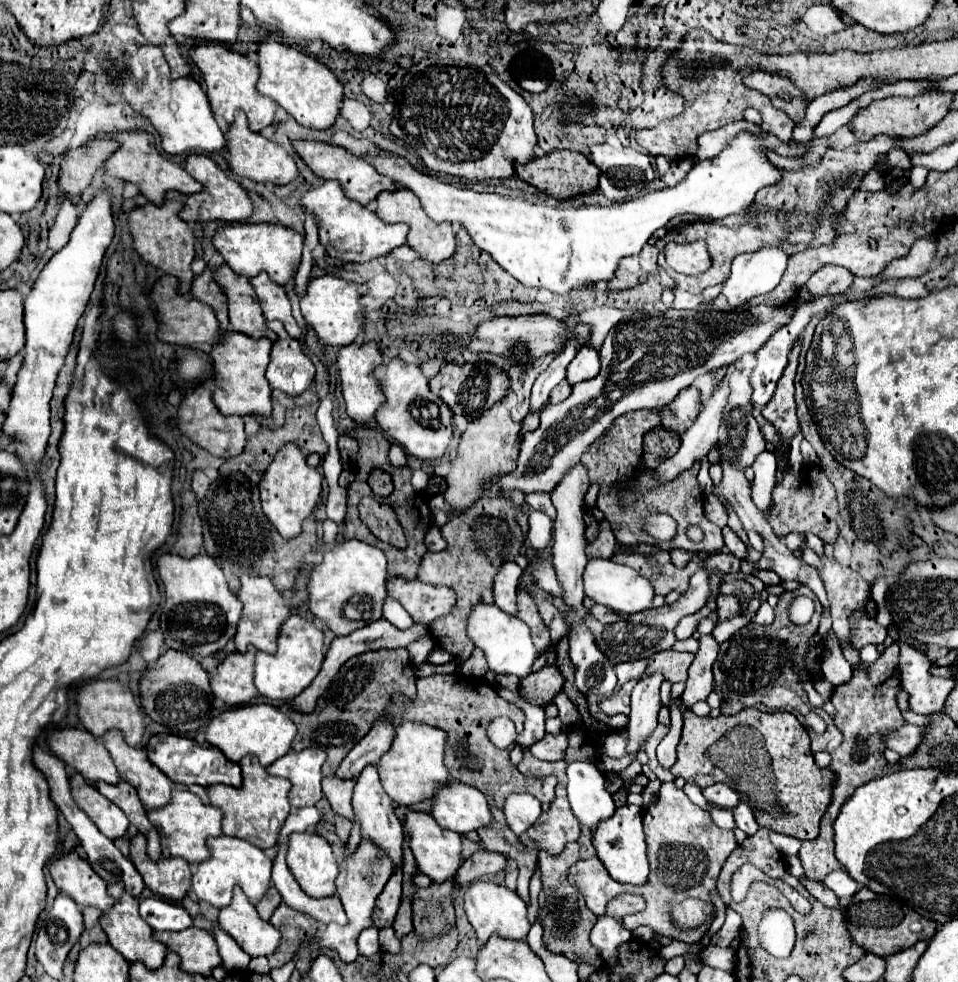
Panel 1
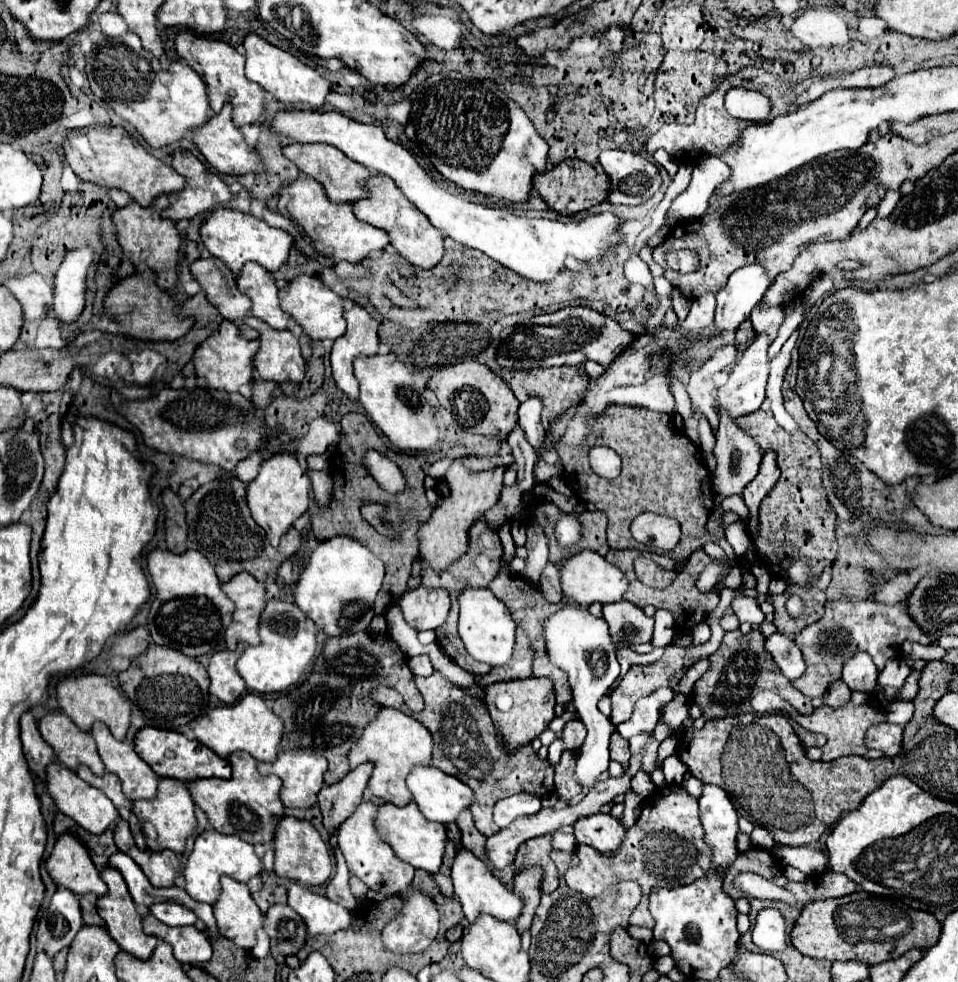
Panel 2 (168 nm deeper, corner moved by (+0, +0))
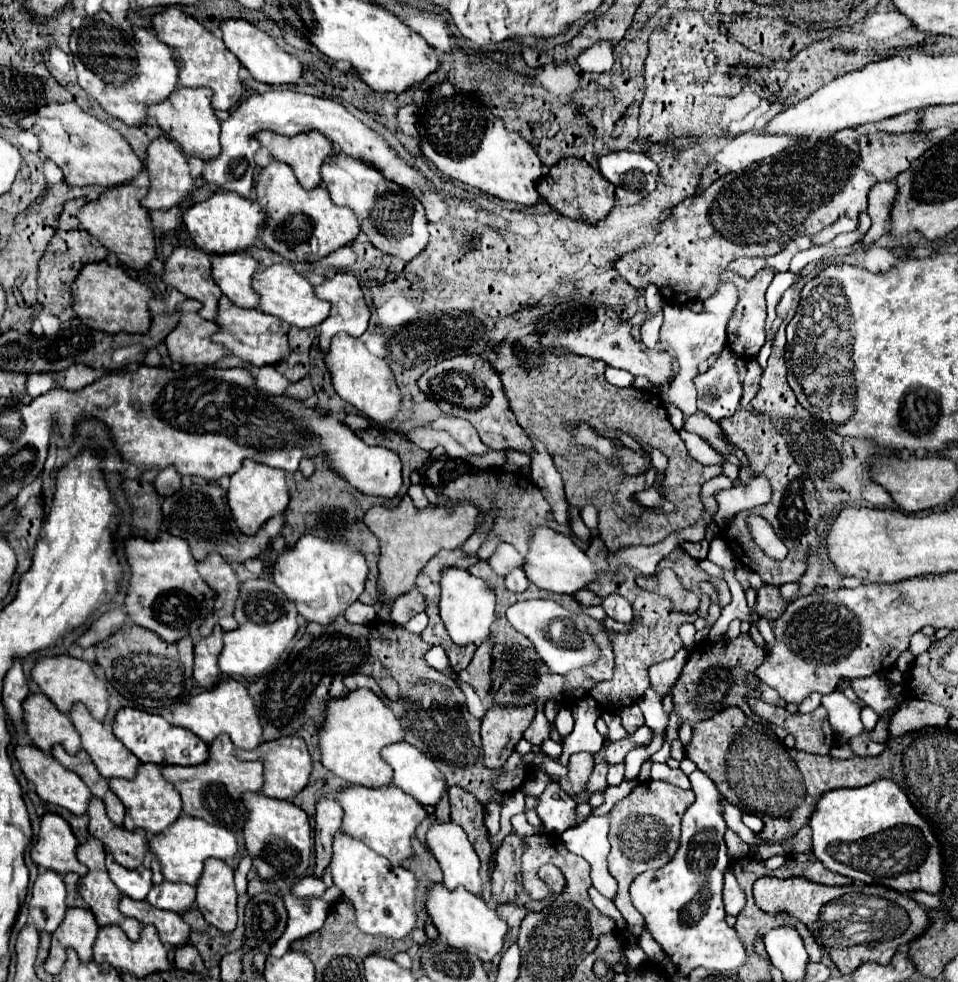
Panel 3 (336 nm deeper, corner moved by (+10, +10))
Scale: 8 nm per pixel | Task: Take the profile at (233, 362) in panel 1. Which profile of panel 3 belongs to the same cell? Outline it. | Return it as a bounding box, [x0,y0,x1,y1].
[164,298,224,366]

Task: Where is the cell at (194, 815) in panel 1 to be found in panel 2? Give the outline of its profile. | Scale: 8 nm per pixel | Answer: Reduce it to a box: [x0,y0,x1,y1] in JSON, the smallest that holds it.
[134,778,198,854]

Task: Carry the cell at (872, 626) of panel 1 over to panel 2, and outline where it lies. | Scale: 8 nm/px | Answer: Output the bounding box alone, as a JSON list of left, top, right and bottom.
[792,600,934,698]

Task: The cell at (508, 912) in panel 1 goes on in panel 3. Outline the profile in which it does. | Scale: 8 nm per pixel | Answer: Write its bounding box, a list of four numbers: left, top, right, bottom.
[426,822,482,894]

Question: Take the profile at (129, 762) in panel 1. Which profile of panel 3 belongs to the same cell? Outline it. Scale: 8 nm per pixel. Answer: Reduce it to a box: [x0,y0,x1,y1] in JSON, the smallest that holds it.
[70,702,140,778]

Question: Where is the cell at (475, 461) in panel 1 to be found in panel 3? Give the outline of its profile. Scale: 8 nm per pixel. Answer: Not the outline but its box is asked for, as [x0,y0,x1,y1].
[364,496,476,604]

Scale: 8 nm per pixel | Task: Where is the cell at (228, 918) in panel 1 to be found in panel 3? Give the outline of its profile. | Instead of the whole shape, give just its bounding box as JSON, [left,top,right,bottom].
[196,858,236,932]

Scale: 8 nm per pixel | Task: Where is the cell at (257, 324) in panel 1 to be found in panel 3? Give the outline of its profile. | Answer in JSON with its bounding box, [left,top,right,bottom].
[162,246,222,320]

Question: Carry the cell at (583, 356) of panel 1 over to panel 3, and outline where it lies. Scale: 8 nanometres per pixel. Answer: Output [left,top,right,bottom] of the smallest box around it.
[605,366,634,388]

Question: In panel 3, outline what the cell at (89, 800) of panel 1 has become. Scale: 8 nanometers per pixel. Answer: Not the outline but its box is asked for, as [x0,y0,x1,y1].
[14,744,92,814]

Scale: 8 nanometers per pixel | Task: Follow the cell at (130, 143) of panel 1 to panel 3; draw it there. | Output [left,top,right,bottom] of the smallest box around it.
[18,102,144,188]

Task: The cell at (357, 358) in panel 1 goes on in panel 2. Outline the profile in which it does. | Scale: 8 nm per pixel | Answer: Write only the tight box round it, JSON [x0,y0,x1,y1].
[330,304,380,402]

